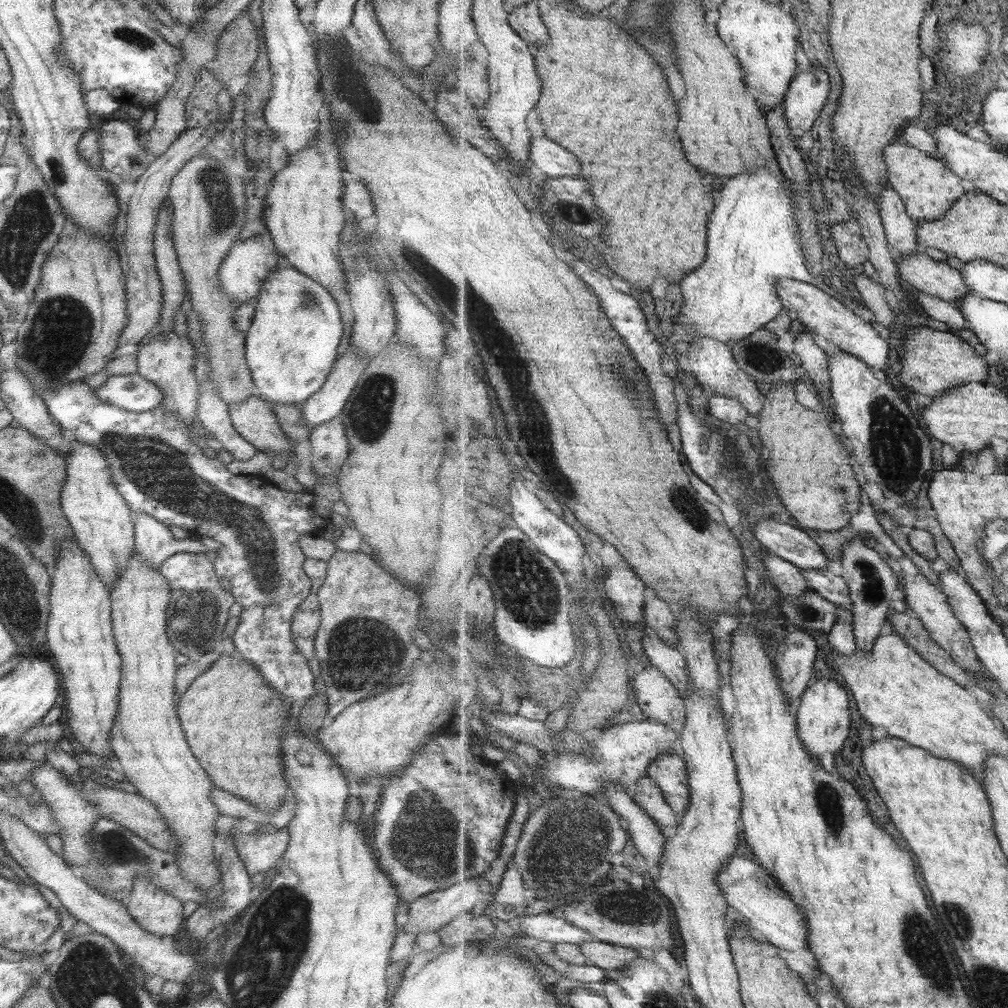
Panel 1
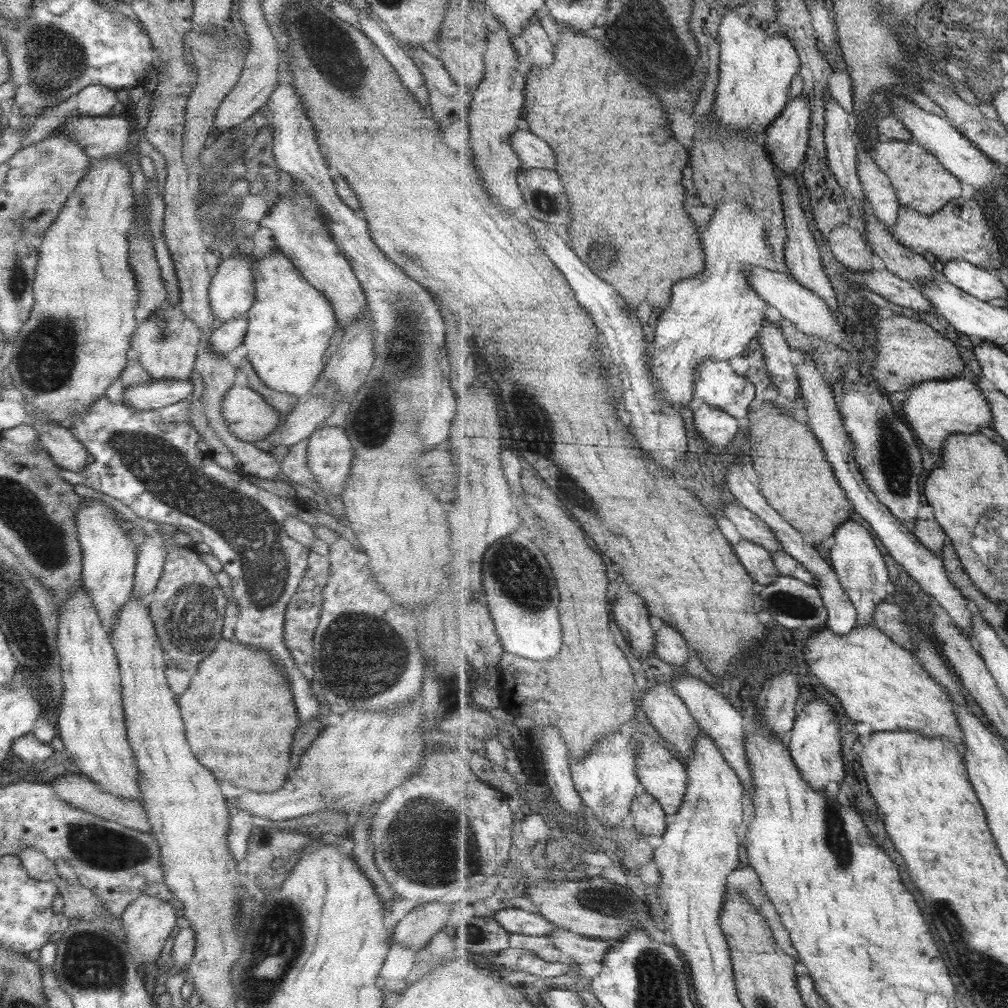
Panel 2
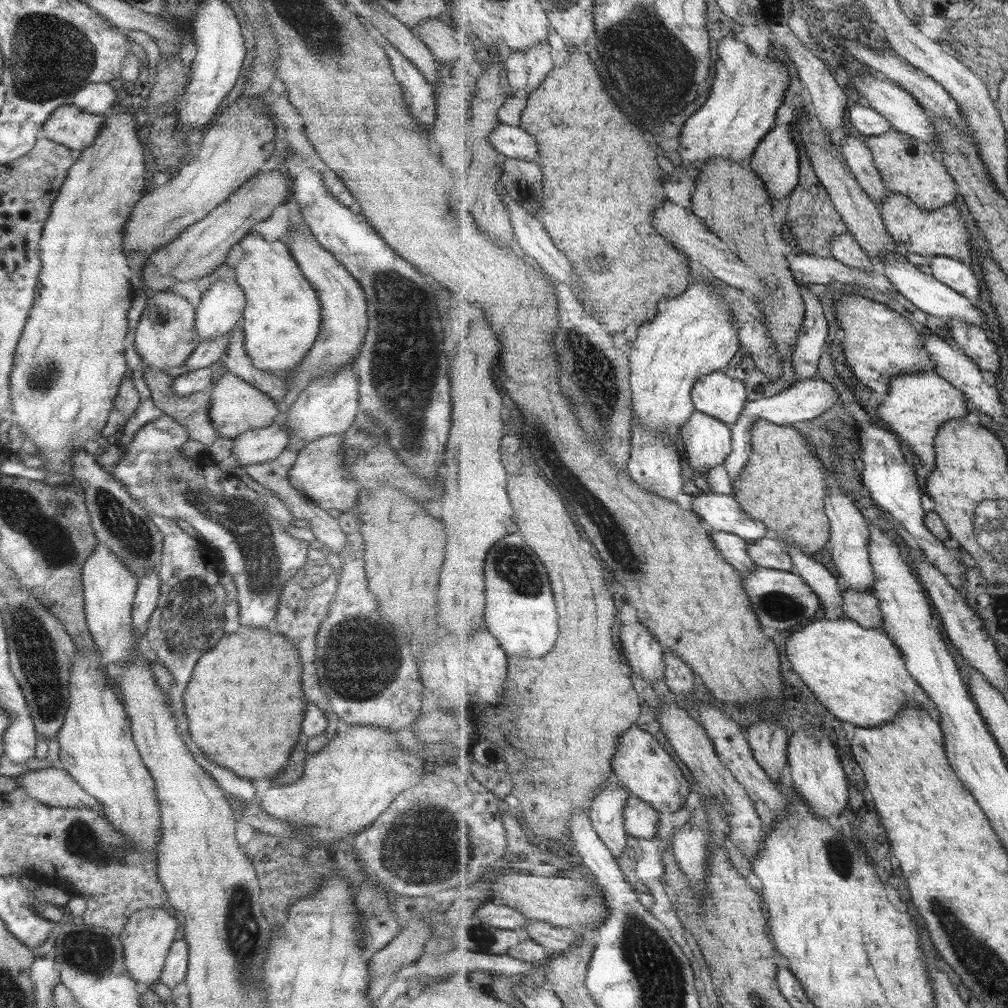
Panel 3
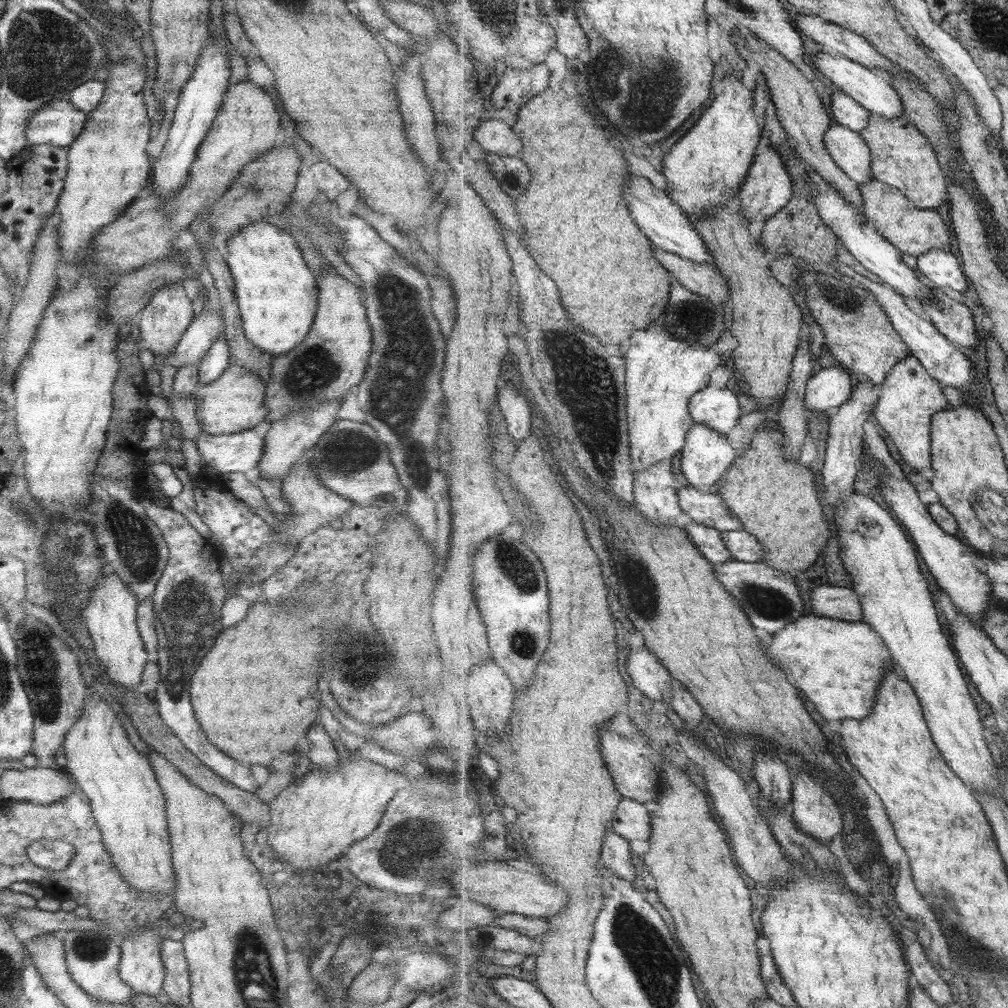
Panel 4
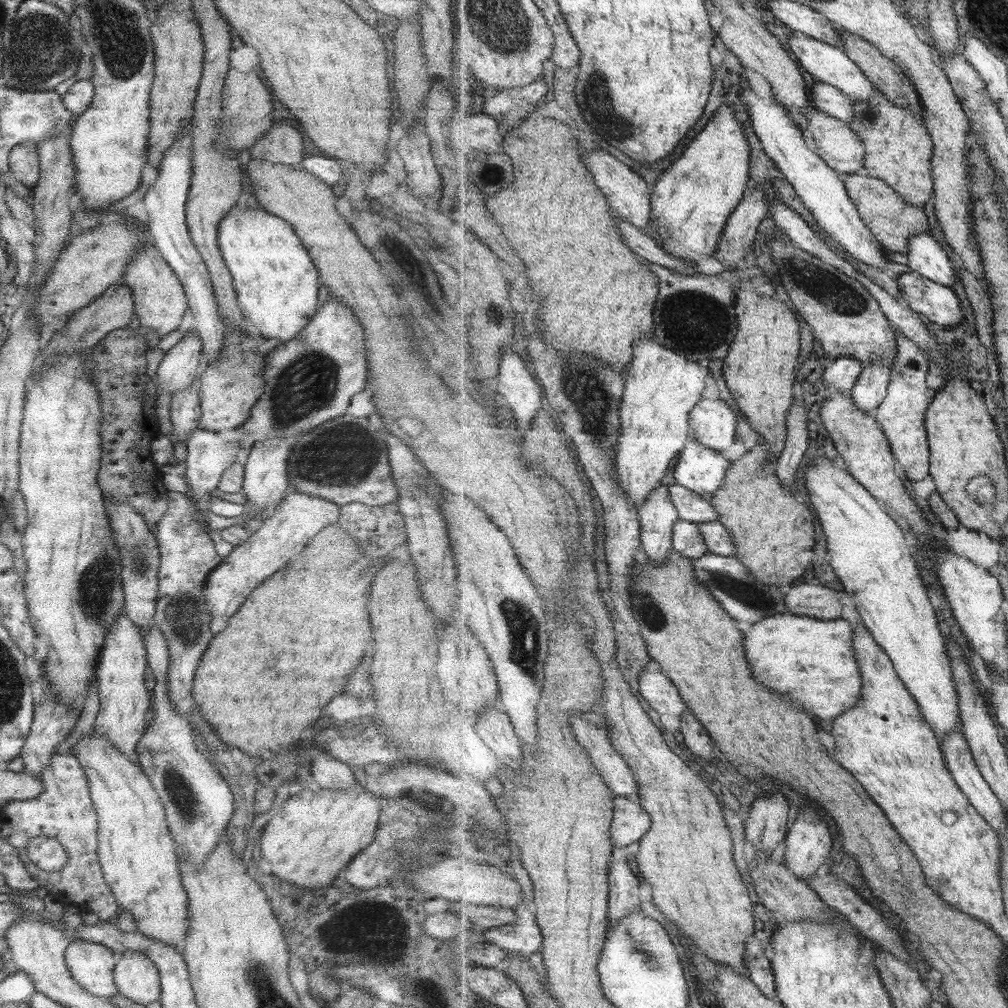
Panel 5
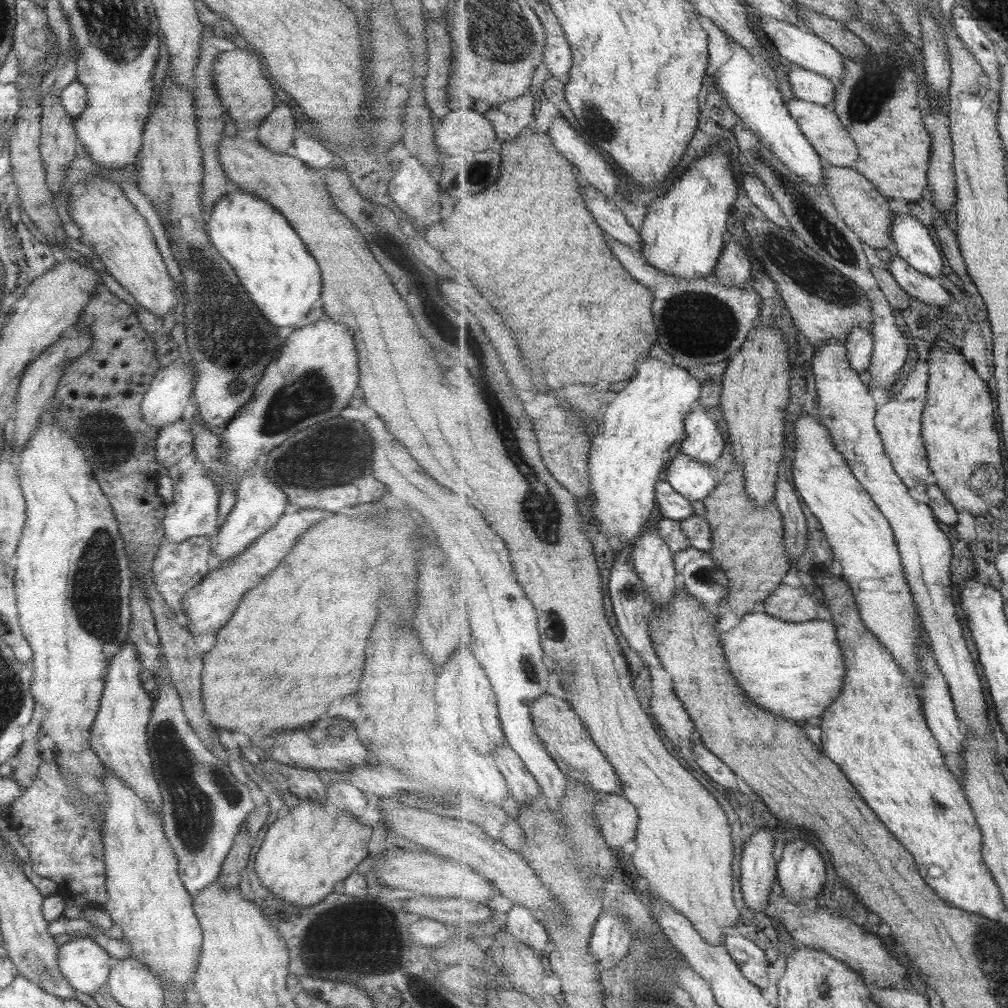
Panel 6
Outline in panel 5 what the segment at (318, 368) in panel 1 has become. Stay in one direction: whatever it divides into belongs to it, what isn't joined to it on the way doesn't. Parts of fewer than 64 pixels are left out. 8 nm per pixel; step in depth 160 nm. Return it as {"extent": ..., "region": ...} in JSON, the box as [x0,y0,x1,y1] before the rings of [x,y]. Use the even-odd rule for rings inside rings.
{"extent":[217,203,318,344],"region":[[[249,203],[243,208],[233,205],[217,225],[219,252],[231,277],[236,307],[251,331],[265,340],[275,338],[279,344],[291,340],[306,324],[317,306],[318,274],[307,250],[295,231],[282,218]]]}

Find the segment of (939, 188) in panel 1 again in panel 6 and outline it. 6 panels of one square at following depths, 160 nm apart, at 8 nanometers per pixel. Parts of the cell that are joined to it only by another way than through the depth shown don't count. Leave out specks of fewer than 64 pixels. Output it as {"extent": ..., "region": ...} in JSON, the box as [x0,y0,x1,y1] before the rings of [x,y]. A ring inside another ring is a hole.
{"extent":[832,19,932,202],"region":[[[853,19],[844,27],[863,39],[872,50],[867,62],[855,62],[845,57],[847,72],[837,84],[836,100],[832,107],[840,116],[849,135],[859,145],[859,158],[856,169],[877,187],[877,190],[889,198],[904,198],[907,202],[922,202],[925,188],[929,188],[928,170],[930,169],[932,138],[924,122],[920,106],[920,78],[913,66],[913,57],[918,54],[915,45],[897,42],[895,36],[887,36],[861,19]]]}

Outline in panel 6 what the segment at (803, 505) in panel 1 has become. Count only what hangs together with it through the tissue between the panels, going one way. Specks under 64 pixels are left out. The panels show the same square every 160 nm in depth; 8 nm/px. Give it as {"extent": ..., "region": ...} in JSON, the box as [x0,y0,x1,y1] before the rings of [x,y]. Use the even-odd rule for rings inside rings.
{"extent":[703,464,794,617],"region":[[[742,464],[727,472],[722,484],[718,485],[703,501],[705,518],[710,521],[713,535],[713,548],[710,555],[730,580],[726,599],[715,608],[717,617],[735,614],[744,617],[755,610],[757,602],[765,601],[783,582],[785,574],[794,566],[785,547],[783,513],[776,500],[759,507],[747,495],[746,475]]]}

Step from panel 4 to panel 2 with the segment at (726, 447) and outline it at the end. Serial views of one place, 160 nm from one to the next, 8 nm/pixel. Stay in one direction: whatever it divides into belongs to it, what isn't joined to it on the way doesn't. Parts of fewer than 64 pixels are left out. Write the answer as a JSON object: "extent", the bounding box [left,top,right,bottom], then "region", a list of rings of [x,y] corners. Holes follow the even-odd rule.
{"extent":[693,403,742,448],"region":[[[704,403],[693,412],[694,428],[715,448],[725,448],[739,434],[742,420]]]}

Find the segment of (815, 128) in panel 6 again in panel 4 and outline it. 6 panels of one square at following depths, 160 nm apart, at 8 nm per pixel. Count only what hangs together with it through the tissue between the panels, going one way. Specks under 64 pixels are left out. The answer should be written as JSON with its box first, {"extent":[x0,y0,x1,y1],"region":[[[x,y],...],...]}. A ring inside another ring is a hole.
{"extent":[825,123,872,184],"region":[[[833,123],[827,136],[825,147],[835,162],[859,184],[872,181],[872,152],[866,140],[855,130],[841,123]]]}

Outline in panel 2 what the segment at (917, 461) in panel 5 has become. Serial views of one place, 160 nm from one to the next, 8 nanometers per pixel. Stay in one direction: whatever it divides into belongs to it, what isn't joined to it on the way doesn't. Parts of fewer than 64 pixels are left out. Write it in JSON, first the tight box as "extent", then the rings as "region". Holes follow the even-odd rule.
{"extent":[902,378,993,463],"region":[[[969,378],[930,380],[913,385],[903,402],[902,416],[916,432],[918,440],[931,452],[936,463],[942,454],[944,442],[951,434],[979,433],[980,428],[991,428],[993,420],[990,402]]]}

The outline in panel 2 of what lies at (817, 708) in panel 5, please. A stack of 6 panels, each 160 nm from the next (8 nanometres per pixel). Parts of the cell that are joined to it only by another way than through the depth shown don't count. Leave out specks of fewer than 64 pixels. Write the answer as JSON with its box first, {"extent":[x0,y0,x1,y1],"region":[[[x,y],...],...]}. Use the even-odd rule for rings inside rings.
{"extent":[802,625,963,744],"region":[[[857,625],[847,634],[825,627],[811,635],[802,650],[808,670],[837,697],[846,715],[867,722],[873,731],[919,731],[928,737],[947,737],[963,744],[954,702],[918,661],[913,651],[896,643],[875,625]]]}

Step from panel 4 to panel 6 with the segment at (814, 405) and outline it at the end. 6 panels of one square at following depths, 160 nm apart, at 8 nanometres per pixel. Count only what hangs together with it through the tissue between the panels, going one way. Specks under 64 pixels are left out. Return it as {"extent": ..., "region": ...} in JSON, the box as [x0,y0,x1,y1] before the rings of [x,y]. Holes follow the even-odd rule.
{"extent":[846,326,874,374],"region":[[[856,326],[846,338],[847,354],[853,368],[862,374],[870,368],[874,351],[873,333],[862,326]]]}

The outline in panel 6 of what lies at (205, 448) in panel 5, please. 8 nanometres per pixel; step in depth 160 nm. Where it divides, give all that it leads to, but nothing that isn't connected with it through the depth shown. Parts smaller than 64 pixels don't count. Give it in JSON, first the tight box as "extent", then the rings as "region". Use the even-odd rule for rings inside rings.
{"extent":[160,460,219,544],"region":[[[197,460],[187,469],[185,476],[180,478],[177,484],[173,485],[173,499],[166,505],[160,527],[162,537],[169,543],[179,544],[194,537],[205,537],[214,539],[215,519],[217,518],[219,497],[213,489],[212,481],[209,479],[209,472]]]}

